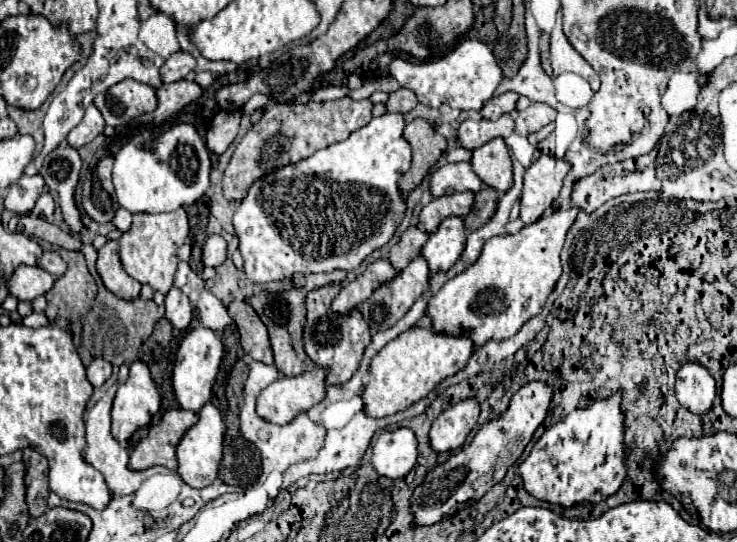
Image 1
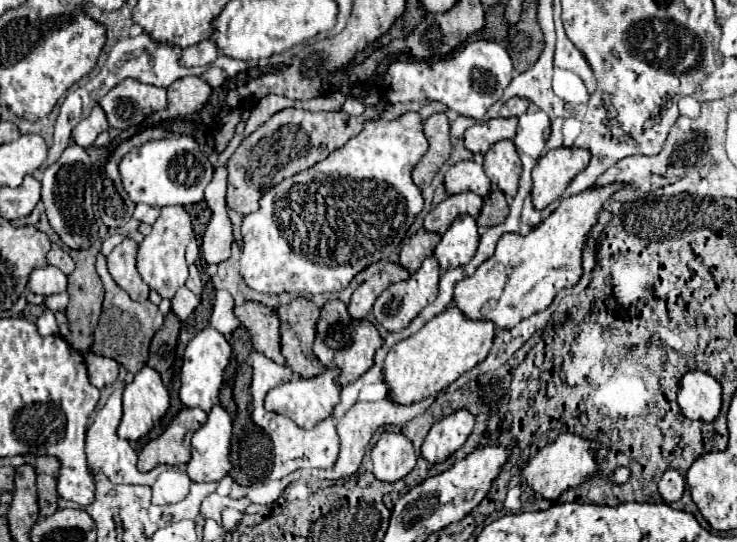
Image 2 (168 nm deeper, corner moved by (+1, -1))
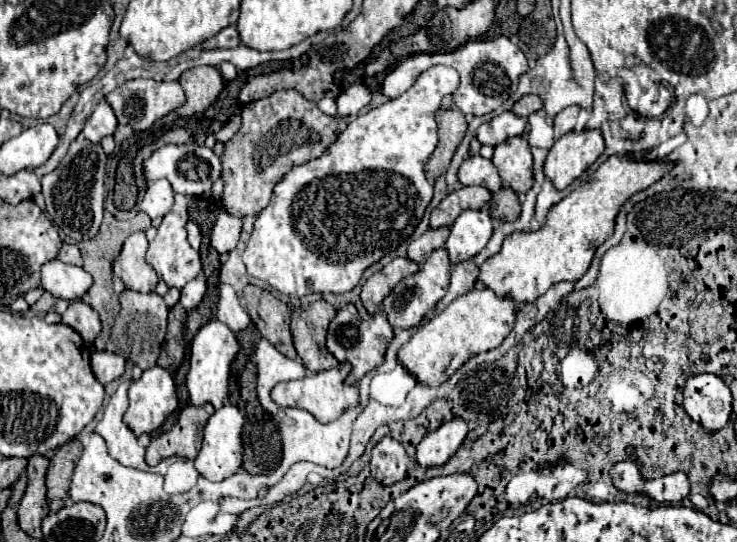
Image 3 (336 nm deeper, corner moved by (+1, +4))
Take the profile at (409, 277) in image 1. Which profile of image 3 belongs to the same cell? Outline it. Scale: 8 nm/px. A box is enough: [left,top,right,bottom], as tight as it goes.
[383,249,451,329]

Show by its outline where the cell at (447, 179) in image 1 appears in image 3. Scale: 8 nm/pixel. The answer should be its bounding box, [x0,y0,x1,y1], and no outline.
[459,155,503,193]

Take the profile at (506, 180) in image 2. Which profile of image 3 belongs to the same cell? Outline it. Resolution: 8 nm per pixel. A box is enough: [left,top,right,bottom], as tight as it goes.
[493,137,533,193]

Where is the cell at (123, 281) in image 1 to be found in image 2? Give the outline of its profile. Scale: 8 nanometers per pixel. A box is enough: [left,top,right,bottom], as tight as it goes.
[107,238,149,302]

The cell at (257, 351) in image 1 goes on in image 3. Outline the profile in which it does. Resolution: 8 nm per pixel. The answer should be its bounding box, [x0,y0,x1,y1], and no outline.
[241,285,297,359]

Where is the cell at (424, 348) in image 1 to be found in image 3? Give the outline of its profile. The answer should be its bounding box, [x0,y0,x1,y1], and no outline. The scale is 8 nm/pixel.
[399,287,517,387]

